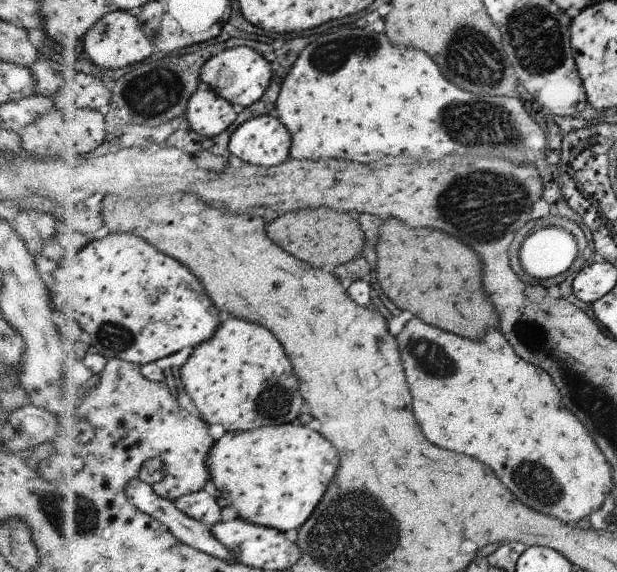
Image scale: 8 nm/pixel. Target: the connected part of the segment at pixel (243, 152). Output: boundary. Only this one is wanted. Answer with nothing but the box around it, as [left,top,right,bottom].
[230,114,292,167]

